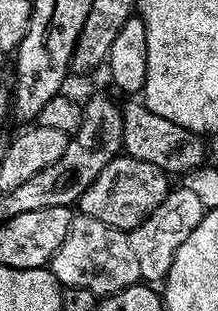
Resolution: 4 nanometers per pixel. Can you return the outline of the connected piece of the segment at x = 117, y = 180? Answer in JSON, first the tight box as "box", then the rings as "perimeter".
{"box":[78,153,170,233],"perimeter":[[[121,153],[105,163],[102,173],[98,173],[98,177],[94,177],[92,184],[82,193],[78,201],[79,214],[98,217],[98,221],[106,221],[106,225],[130,233],[146,216],[154,213],[158,205],[162,205],[170,190],[168,180],[170,175],[158,165]]]}

